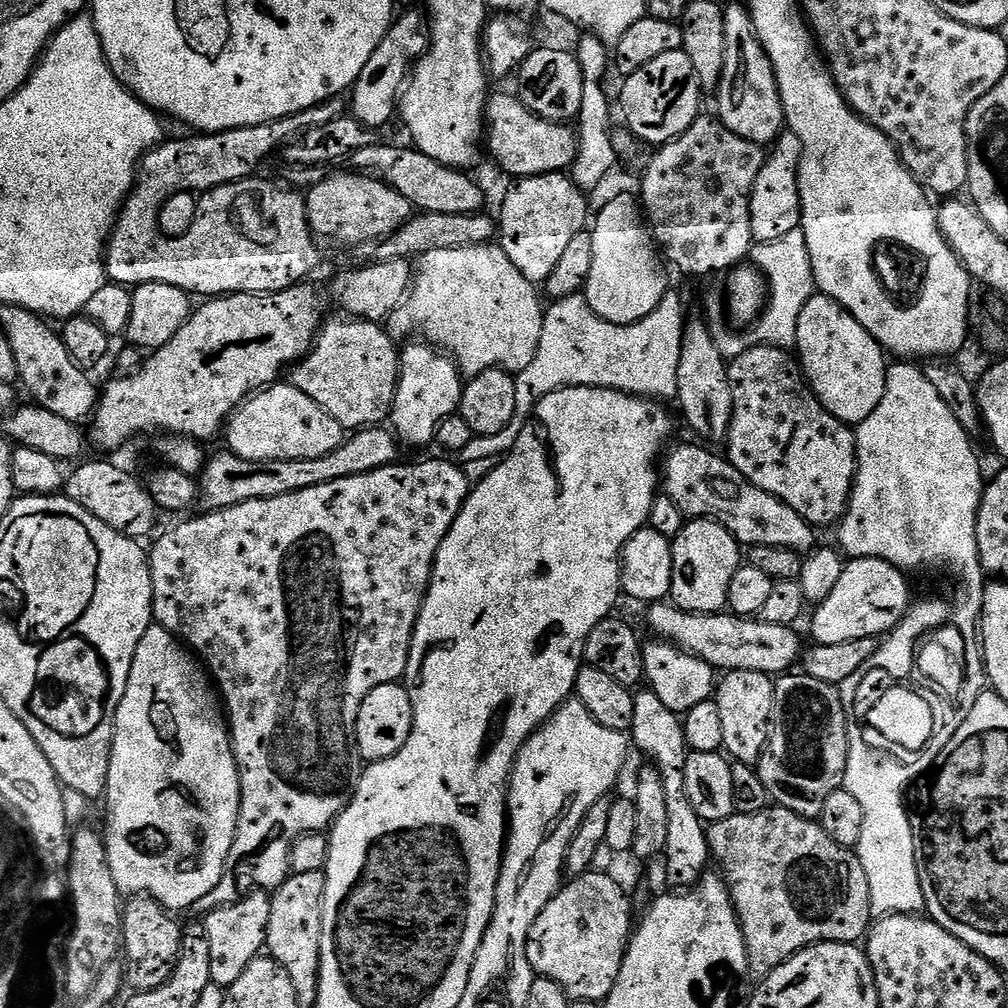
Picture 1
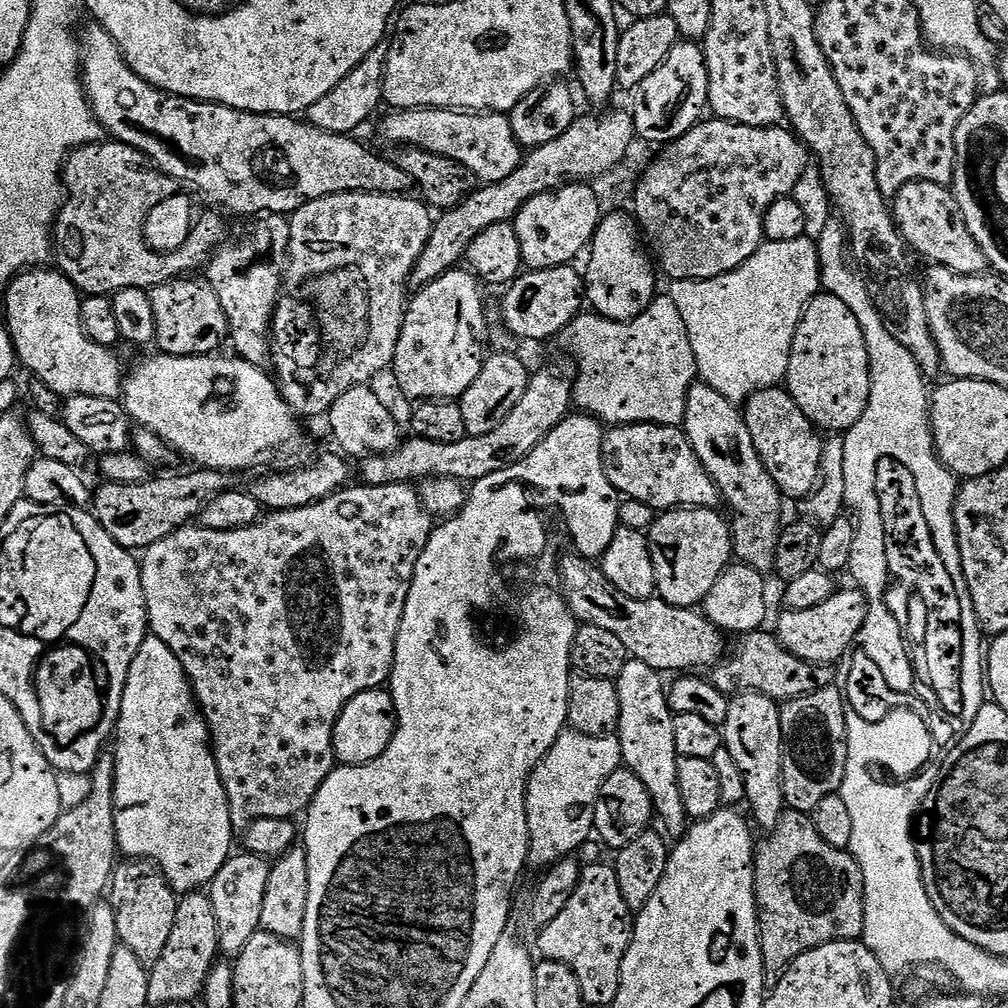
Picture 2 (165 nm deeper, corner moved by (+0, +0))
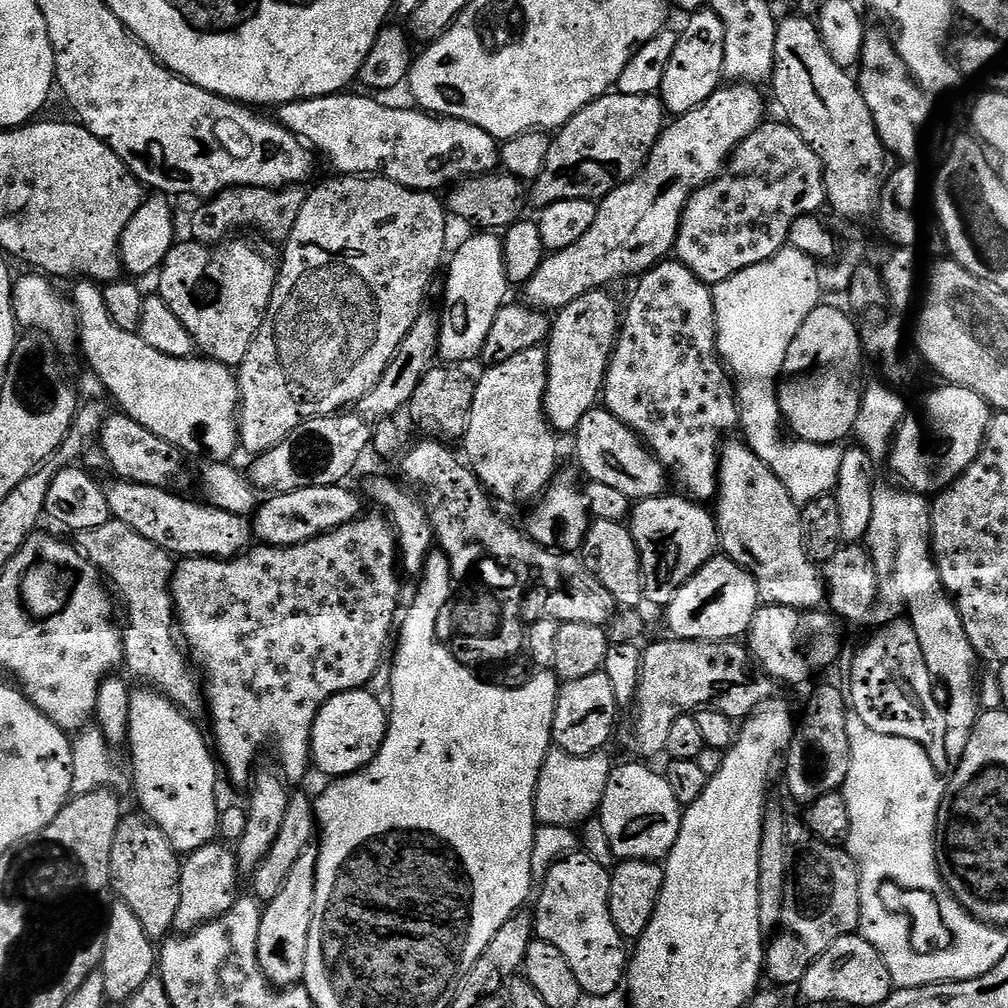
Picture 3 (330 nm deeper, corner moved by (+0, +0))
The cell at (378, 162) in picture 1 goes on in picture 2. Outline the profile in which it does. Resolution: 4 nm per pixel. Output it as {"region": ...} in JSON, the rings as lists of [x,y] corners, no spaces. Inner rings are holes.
{"region":[[[95,22],[89,23],[89,25],[89,28],[85,32],[83,29],[78,36],[80,41],[80,67],[82,69],[84,93],[88,96],[88,104],[94,110],[101,129],[111,139],[126,146],[134,146],[134,150],[149,156],[153,164],[172,180],[176,181],[177,185],[184,187],[185,184],[186,187],[193,188],[193,190],[188,189],[193,193],[201,192],[210,203],[217,204],[220,208],[225,208],[225,210],[220,209],[225,213],[233,212],[236,216],[252,216],[251,218],[259,217],[261,214],[291,214],[297,212],[302,206],[306,206],[323,196],[346,194],[347,192],[376,192],[380,196],[399,196],[409,191],[410,178],[406,173],[398,170],[398,166],[394,166],[394,162],[390,162],[387,155],[381,154],[379,156],[378,153],[371,152],[366,145],[359,144],[356,138],[352,136],[330,134],[326,130],[318,130],[318,126],[309,124],[296,116],[263,116],[257,112],[243,112],[237,108],[228,108],[224,104],[210,104],[202,100],[188,100],[184,96],[169,96],[167,92],[154,87],[154,85],[143,80],[138,74],[134,74],[134,70],[128,65],[123,54],[120,53],[120,48],[114,42],[114,38],[110,38],[110,34],[103,26]]]}

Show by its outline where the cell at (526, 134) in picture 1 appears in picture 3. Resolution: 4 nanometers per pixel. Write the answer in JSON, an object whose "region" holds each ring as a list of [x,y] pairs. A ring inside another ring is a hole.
{"region":[[[371,95],[319,96],[309,100],[299,100],[279,105],[279,123],[290,129],[298,139],[303,140],[309,148],[321,157],[325,156],[337,169],[337,173],[346,176],[367,176],[375,174],[384,179],[401,184],[415,192],[435,193],[470,176],[487,176],[501,167],[500,144],[486,130],[470,122],[441,118],[415,107],[391,108],[388,104],[379,104]]]}

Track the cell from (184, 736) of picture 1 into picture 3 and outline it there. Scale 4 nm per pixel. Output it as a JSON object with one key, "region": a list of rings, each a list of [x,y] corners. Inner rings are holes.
{"region":[[[140,686],[137,689],[132,692],[132,697],[130,698],[130,722],[128,723],[128,739],[126,741],[126,748],[132,751],[132,788],[136,791],[137,802],[140,803],[141,809],[139,808],[139,811],[152,823],[160,827],[162,834],[166,834],[166,838],[171,842],[177,853],[187,854],[213,843],[218,836],[221,813],[221,809],[219,807],[216,808],[216,768],[218,772],[218,760],[210,747],[209,741],[208,744],[204,741],[199,728],[191,721],[193,719],[183,708],[176,707],[167,696],[163,696],[162,693],[157,692],[154,688]]]}

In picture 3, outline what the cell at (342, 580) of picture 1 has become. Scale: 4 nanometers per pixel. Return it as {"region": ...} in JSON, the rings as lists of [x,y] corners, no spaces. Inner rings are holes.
{"region":[[[367,514],[361,515],[359,519],[351,520],[348,524],[343,524],[338,526],[332,532],[324,532],[320,536],[315,536],[312,540],[307,540],[301,544],[295,544],[294,546],[286,546],[285,548],[270,548],[267,546],[252,546],[247,550],[240,553],[233,560],[215,560],[214,558],[202,558],[201,556],[189,556],[187,558],[181,559],[179,563],[173,567],[172,577],[170,579],[170,589],[172,591],[172,607],[176,613],[176,622],[178,625],[179,635],[182,637],[183,643],[186,645],[187,651],[190,653],[190,659],[197,669],[202,673],[202,688],[206,693],[206,712],[207,715],[212,715],[212,732],[216,735],[216,744],[214,740],[214,752],[218,757],[219,763],[228,771],[228,776],[236,784],[247,785],[249,781],[253,779],[254,767],[252,768],[252,763],[260,756],[260,751],[263,748],[268,748],[272,744],[272,748],[276,751],[276,756],[280,759],[279,771],[285,781],[293,782],[292,780],[300,780],[304,775],[307,774],[308,768],[310,772],[310,761],[312,758],[312,727],[316,721],[316,715],[322,710],[322,706],[330,698],[334,698],[338,694],[343,692],[352,692],[356,688],[364,688],[372,680],[372,675],[380,668],[380,663],[384,660],[384,651],[389,651],[390,640],[388,644],[388,635],[393,635],[394,632],[394,621],[398,616],[398,608],[396,612],[396,603],[400,600],[400,580],[396,577],[396,568],[398,572],[398,541],[396,538],[396,530],[392,527],[391,519],[384,514],[376,514],[380,516],[367,516]]]}

